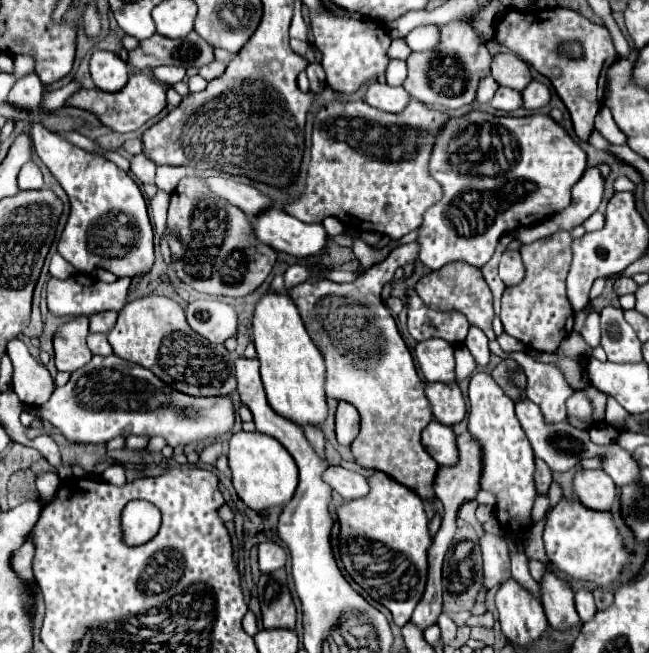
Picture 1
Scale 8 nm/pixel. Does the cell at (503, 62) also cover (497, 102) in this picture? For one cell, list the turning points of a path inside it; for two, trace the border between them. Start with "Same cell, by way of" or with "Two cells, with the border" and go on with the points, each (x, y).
Two cells, with the border (499, 86), (510, 87), (510, 89), (515, 89), (516, 91), (521, 92)

